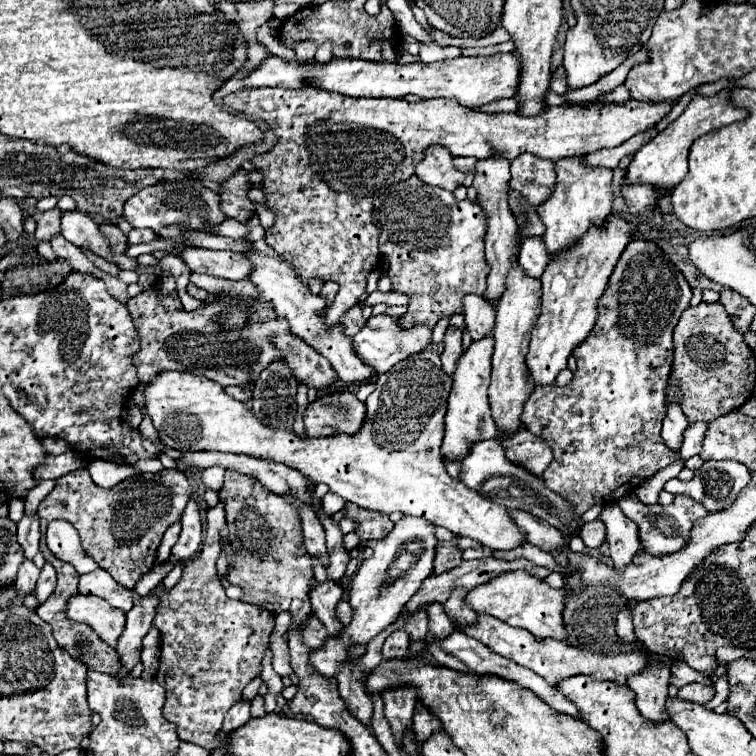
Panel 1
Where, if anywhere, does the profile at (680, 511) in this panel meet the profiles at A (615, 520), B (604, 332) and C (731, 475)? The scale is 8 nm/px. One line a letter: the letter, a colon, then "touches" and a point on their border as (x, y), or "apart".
A: touches (632, 521)
B: touches (624, 495)
C: touches (693, 499)

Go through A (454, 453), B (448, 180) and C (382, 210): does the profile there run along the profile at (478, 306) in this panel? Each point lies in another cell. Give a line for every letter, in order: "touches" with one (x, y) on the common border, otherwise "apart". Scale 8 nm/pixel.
A: touches (483, 337)
B: apart
C: touches (467, 295)

